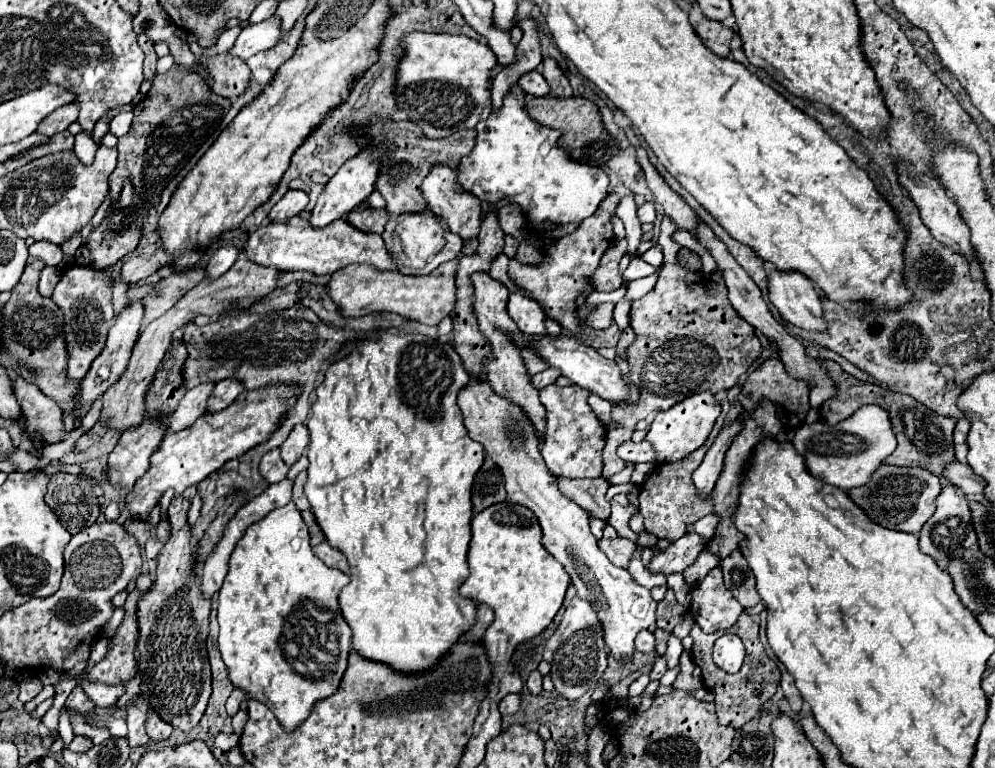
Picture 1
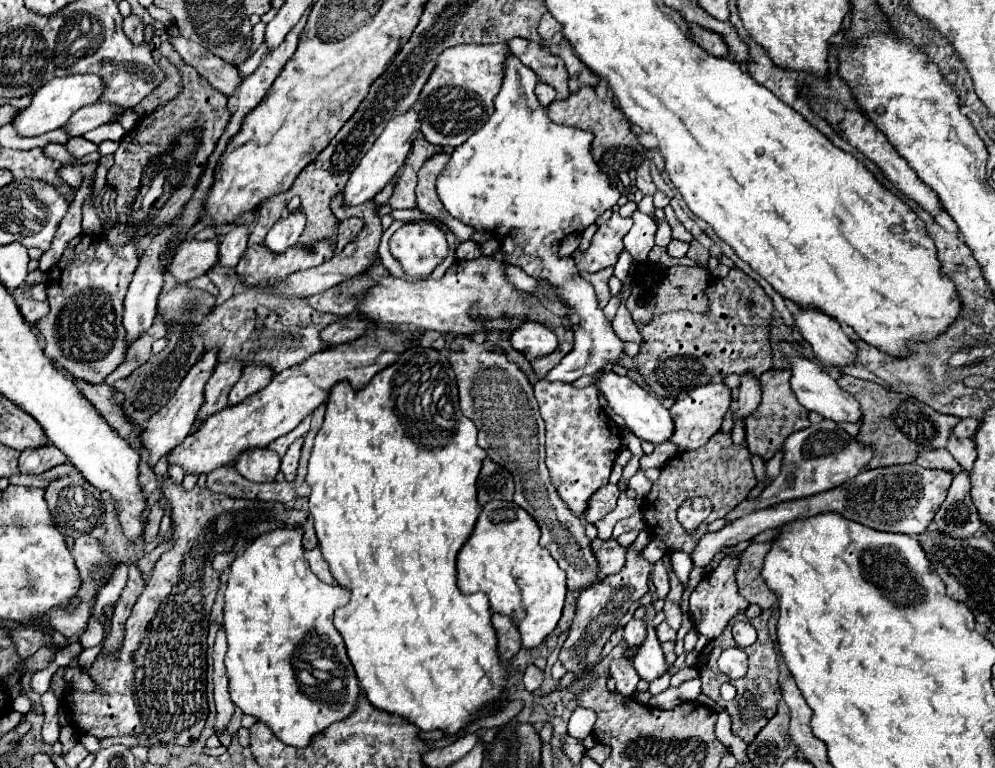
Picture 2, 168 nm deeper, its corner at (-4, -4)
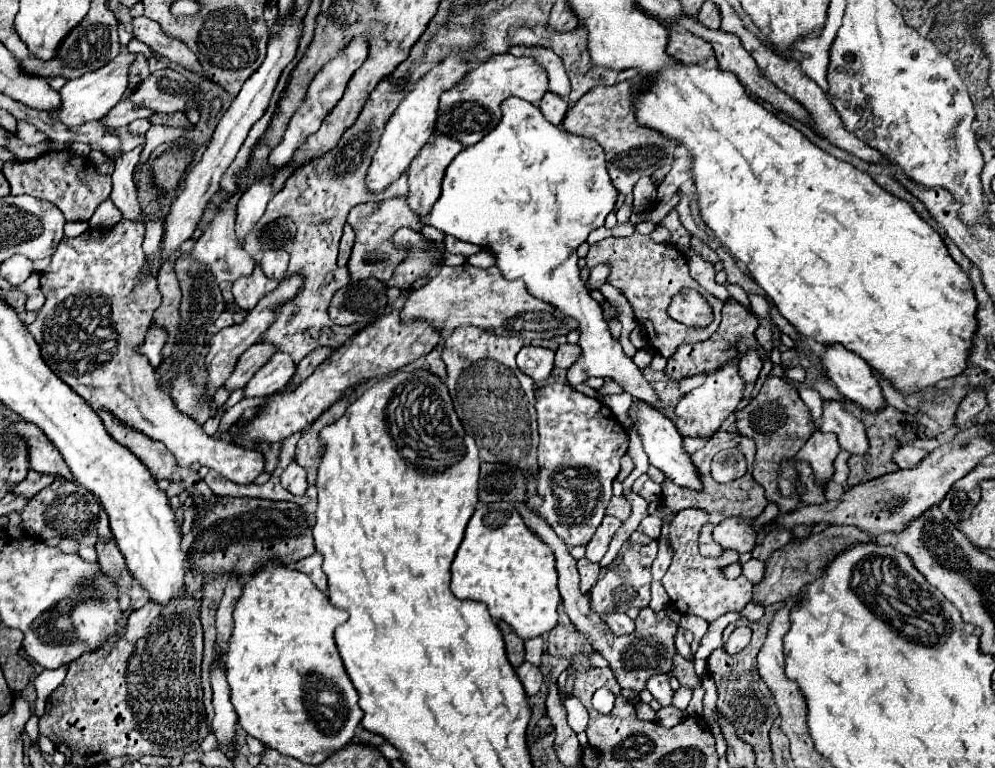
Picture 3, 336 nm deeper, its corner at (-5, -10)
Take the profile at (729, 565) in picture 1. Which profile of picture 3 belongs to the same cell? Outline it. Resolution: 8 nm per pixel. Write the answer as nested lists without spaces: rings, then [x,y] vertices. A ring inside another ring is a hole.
[[[829,526],[823,532],[807,536],[803,540],[791,540],[783,548],[775,550],[769,556],[769,560],[765,562],[763,580],[753,584],[753,602],[761,604],[761,606],[771,606],[775,602],[787,600],[789,596],[797,596],[807,582],[815,580],[823,572],[823,568],[831,556],[849,548],[855,542],[865,542],[865,540],[875,540],[875,538],[855,526]]]

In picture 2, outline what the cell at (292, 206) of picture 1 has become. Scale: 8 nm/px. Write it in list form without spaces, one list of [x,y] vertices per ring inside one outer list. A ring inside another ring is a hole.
[[[302,212],[288,214],[286,218],[282,218],[272,226],[272,230],[266,234],[264,246],[270,248],[270,252],[286,252],[286,248],[294,246],[296,240],[300,238],[304,230],[304,222],[306,218]]]

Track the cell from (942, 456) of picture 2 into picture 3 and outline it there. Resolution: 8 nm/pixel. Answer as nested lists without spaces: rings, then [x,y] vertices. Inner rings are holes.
[[[903,446],[895,452],[895,462],[899,464],[899,468],[915,468],[921,464],[921,460],[927,456],[929,452],[923,448],[915,448],[915,446]]]

